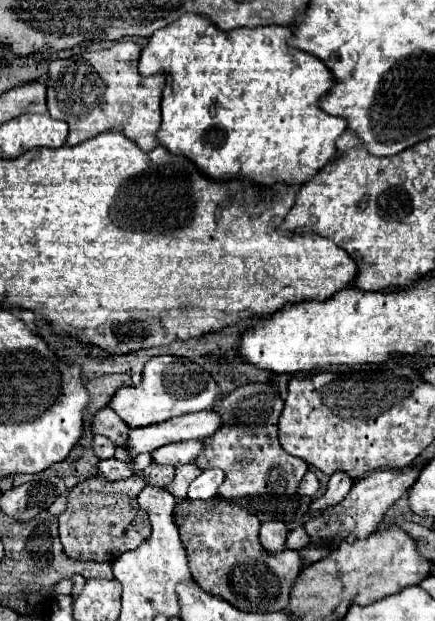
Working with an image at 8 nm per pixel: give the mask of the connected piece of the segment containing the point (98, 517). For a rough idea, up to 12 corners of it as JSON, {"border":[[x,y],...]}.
{"border":[[139,476],[83,480],[59,536],[73,560],[111,560],[151,536]]}

